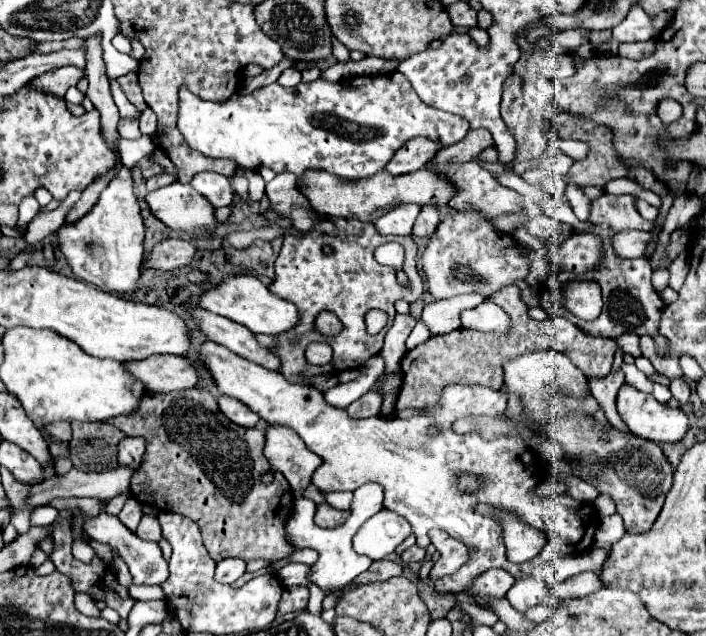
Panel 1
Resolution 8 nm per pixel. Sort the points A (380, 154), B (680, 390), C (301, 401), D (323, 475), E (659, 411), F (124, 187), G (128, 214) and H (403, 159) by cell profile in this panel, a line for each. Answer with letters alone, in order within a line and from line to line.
A
B
C D
E
F G
H

